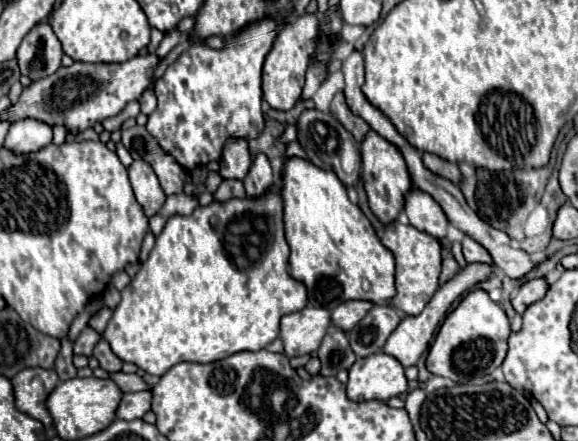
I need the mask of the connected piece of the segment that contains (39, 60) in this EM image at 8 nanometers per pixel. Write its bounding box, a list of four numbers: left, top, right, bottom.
[18,23,62,81]

